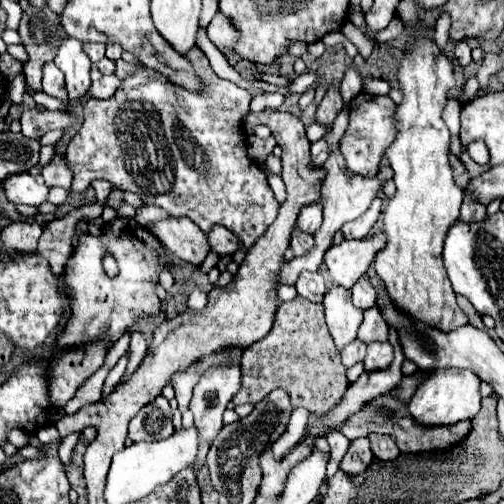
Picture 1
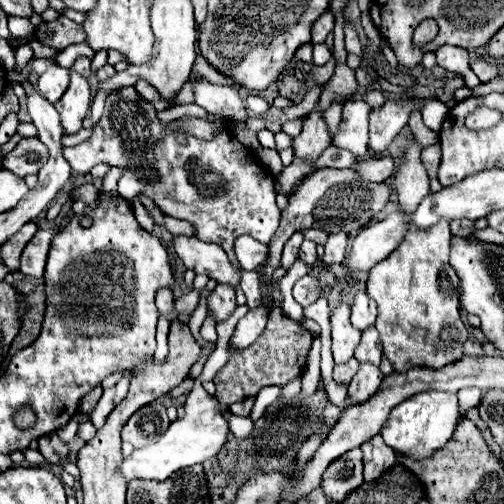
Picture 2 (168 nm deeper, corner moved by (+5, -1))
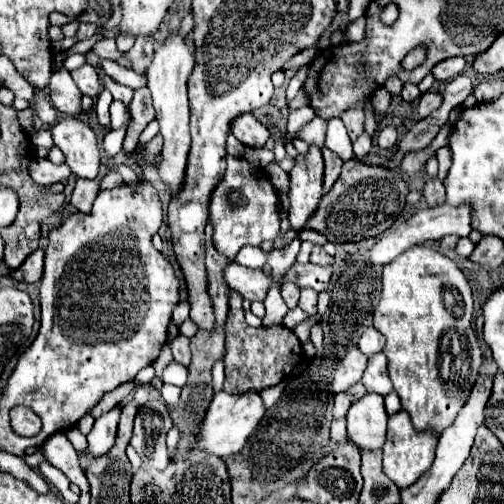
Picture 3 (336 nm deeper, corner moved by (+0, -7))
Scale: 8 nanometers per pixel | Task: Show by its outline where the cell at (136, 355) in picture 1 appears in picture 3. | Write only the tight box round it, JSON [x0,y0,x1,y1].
[87,407,121,457]

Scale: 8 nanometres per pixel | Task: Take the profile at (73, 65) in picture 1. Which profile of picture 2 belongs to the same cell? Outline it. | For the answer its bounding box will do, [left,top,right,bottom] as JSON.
[54,73,90,135]

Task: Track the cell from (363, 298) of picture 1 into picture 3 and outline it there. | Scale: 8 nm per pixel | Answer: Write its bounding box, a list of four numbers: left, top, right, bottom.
[359,327,385,357]

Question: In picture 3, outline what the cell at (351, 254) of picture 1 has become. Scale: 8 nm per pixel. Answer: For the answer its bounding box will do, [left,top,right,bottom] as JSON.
[369,203,473,265]

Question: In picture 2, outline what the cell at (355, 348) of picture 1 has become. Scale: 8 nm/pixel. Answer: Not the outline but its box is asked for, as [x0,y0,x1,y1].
[334,359,358,385]

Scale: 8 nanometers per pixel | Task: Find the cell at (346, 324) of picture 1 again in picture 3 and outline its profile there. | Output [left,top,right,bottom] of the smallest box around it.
[333,347,367,393]

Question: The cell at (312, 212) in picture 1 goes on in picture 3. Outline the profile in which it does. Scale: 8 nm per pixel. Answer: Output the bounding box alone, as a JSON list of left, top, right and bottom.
[281,283,299,309]

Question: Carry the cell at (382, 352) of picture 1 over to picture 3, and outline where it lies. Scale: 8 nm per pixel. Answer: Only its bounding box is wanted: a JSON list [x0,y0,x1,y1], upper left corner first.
[347,393,387,449]

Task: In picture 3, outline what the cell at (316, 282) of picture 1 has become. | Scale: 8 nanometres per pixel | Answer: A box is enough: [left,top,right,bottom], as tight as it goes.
[299,289,317,315]

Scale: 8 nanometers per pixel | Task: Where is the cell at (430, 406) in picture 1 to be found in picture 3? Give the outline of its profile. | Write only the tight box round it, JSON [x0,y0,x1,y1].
[383,411,441,487]

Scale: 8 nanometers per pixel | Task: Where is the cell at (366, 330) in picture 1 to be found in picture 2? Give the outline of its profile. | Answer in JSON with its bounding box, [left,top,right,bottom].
[354,327,382,365]

